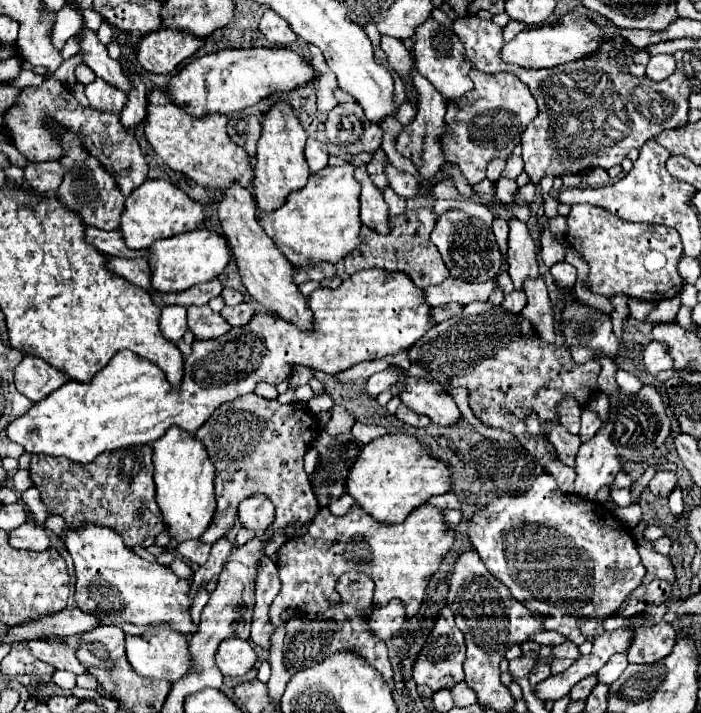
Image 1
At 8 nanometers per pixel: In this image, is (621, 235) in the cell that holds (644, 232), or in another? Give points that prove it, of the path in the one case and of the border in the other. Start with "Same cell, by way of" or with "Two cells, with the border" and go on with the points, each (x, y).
Same cell, by way of (632, 231)

